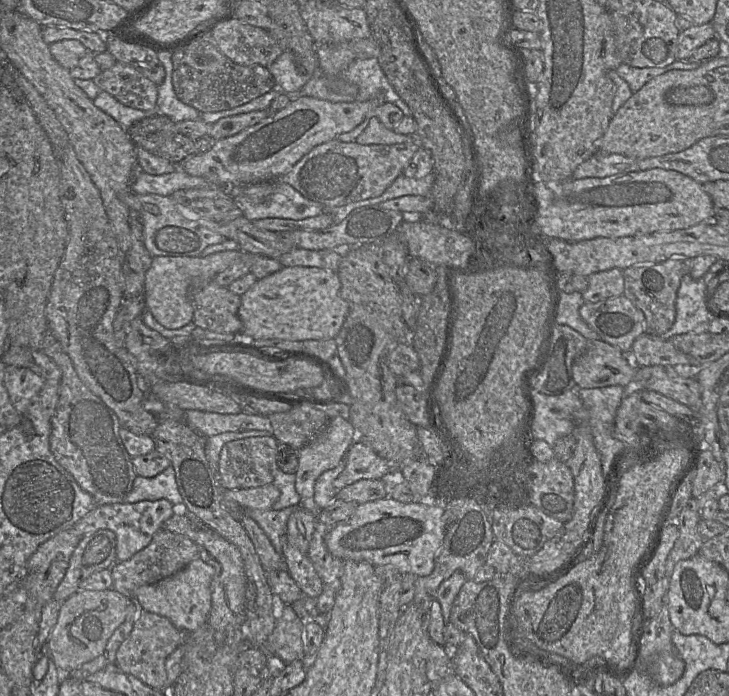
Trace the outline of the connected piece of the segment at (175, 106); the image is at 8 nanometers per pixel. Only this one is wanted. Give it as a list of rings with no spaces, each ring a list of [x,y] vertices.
[[[157,52],[158,59],[165,69],[163,82],[158,86],[156,109],[175,123],[200,119],[201,113],[178,99],[172,84],[172,52]]]

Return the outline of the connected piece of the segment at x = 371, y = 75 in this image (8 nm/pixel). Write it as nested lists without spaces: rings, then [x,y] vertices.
[[[378,57],[355,59],[339,79],[331,79],[322,73],[317,73],[299,91],[287,95],[290,100],[305,96],[330,102],[364,102],[375,97],[385,96],[385,102],[394,103],[399,98],[399,95],[384,74],[378,62]]]

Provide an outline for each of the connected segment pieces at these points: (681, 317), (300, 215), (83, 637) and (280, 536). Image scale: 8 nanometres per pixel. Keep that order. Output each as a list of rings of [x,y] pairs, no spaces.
[[[689,273],[683,276],[677,291],[674,324],[659,337],[669,340],[674,335],[708,331],[711,317],[704,304],[705,286],[703,277],[696,280]]]
[[[282,180],[276,181],[275,191],[268,201],[253,203],[245,196],[236,196],[233,200],[251,222],[265,218],[302,220],[318,216],[326,210],[321,203],[305,198]]]
[[[78,590],[61,603],[57,623],[47,641],[51,658],[65,675],[100,656],[114,631],[124,622],[130,598],[113,590]]]
[[[291,506],[280,510],[248,510],[248,515],[262,528],[275,550],[282,555],[287,543],[287,523],[290,515],[299,508]]]

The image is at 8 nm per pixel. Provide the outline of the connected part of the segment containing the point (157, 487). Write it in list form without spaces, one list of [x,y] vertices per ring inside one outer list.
[[[173,467],[152,478],[136,476],[133,487],[123,503],[155,501],[166,499],[176,507],[183,507],[183,499],[179,493]]]

